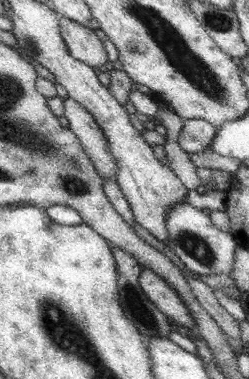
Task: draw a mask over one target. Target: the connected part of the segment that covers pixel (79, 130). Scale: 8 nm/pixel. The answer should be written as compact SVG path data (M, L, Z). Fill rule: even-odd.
M67 96L61 99L63 99L63 109L65 109L64 117L67 118L69 127L84 145L85 152L92 158L100 175L104 180L115 179L117 161L109 151L108 140L103 129L81 104Z

